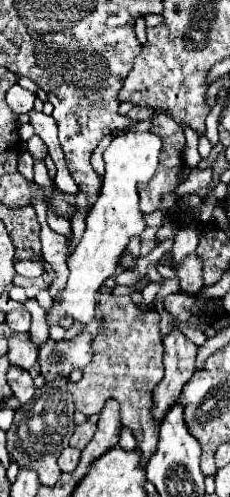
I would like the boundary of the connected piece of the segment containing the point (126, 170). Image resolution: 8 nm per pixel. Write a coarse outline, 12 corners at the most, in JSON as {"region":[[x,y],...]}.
{"region":[[150,131],[104,151],[102,191],[46,313],[90,323],[96,293],[146,229],[138,183],[162,141]]}

